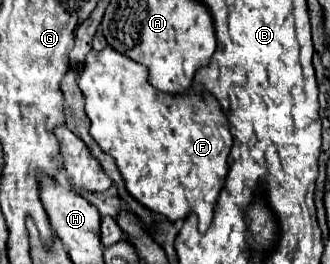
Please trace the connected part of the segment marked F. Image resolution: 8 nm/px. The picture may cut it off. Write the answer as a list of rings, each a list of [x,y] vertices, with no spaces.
[[[111,47],[103,51],[91,51],[85,59],[85,69],[79,77],[79,89],[85,97],[85,111],[91,119],[91,135],[99,147],[115,159],[115,165],[125,181],[125,187],[133,199],[137,199],[145,209],[163,215],[171,223],[185,219],[187,215],[197,215],[199,233],[203,235],[213,217],[213,207],[227,175],[227,157],[231,149],[231,133],[225,113],[211,95],[199,95],[191,91],[189,95],[169,95],[155,89],[147,81],[147,67],[115,53]]]

